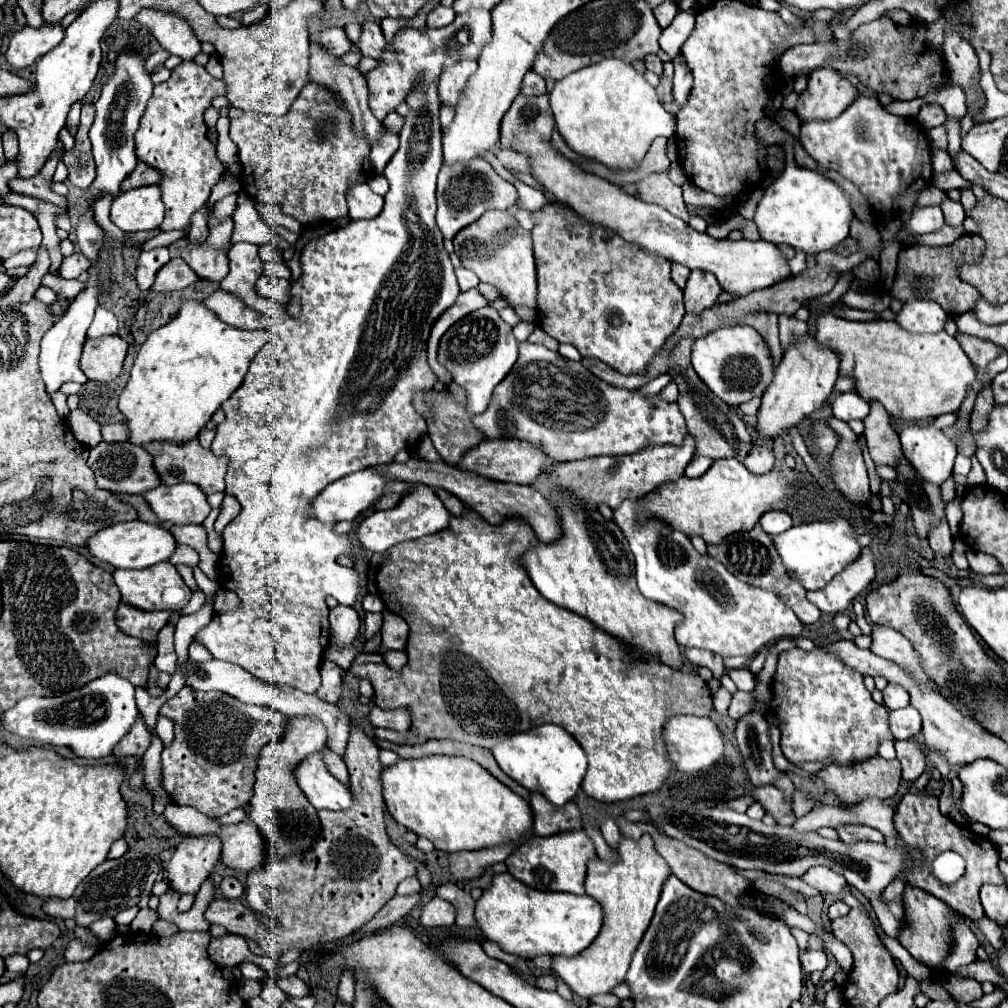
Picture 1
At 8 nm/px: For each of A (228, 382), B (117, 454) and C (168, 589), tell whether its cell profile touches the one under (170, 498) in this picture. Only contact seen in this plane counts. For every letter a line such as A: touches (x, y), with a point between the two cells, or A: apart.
A: apart
B: touches (150, 489)
C: apart

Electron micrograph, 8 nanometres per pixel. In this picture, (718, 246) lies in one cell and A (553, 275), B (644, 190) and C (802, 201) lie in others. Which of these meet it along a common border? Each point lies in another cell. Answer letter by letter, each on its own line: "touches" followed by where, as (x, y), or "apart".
A: touches (614, 232)
B: touches (662, 208)
C: touches (769, 241)

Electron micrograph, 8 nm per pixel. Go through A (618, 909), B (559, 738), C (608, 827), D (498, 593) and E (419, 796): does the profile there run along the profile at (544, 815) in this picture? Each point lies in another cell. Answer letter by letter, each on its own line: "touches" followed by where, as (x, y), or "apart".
A: apart
B: touches (545, 797)
C: apart
D: apart
E: touches (532, 814)

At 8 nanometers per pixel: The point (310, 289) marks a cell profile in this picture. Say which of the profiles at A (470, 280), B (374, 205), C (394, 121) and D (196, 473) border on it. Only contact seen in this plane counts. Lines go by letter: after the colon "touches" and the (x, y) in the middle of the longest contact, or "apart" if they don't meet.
A: touches (457, 280)
B: touches (376, 215)
C: touches (402, 126)
D: touches (226, 465)

